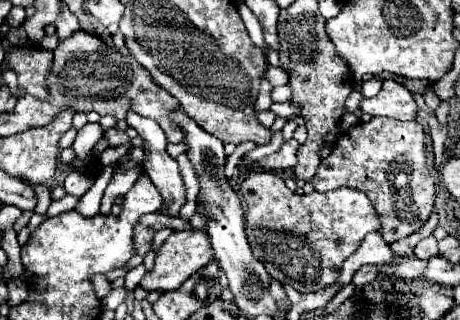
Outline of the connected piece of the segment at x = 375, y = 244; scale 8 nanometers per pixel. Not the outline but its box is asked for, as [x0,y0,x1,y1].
[337,232,394,286]

